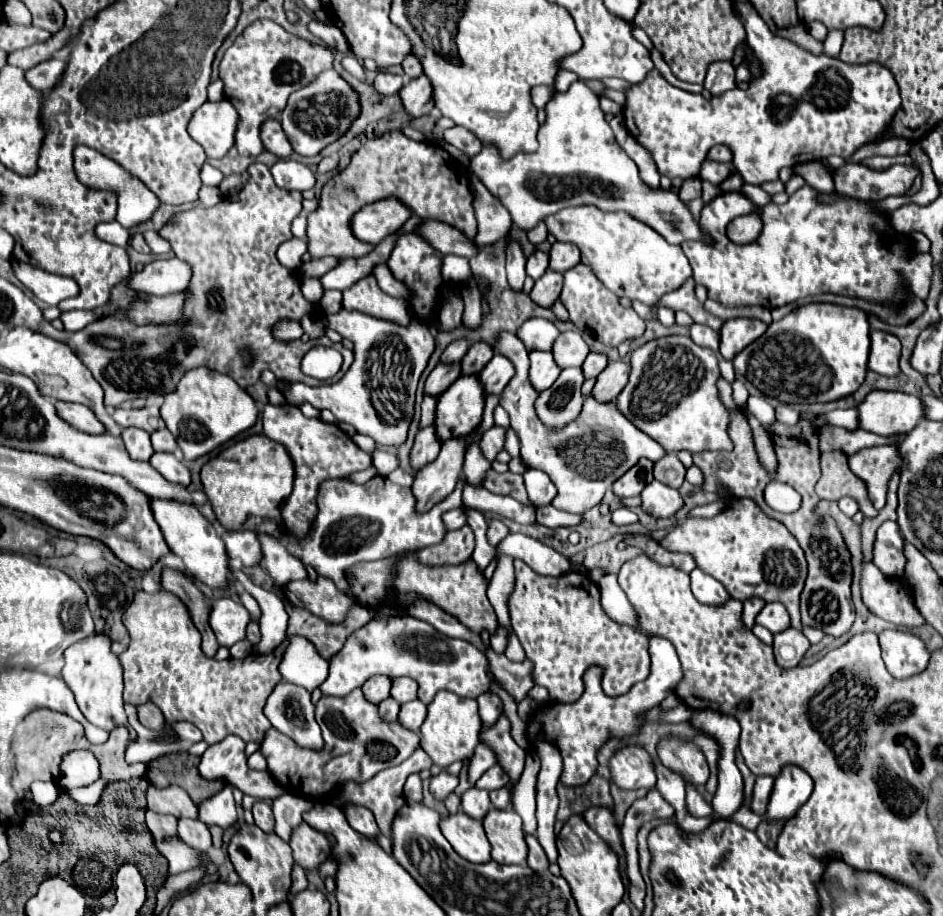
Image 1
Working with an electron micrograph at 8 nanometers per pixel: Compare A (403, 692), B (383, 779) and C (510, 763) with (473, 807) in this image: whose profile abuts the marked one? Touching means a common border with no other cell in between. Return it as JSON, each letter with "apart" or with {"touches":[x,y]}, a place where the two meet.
{"A":"apart","B":"apart","C":"apart"}

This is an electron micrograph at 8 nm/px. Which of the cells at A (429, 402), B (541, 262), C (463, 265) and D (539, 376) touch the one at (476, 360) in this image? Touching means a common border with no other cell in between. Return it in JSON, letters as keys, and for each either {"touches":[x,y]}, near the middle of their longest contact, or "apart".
{"A":"apart","B":"apart","C":"apart","D":"apart"}

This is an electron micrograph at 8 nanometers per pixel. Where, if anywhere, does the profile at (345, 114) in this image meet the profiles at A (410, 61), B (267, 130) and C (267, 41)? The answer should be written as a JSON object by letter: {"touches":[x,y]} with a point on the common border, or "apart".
{"A":"apart","B":{"touches":[287,137]},"C":{"touches":[301,88]}}

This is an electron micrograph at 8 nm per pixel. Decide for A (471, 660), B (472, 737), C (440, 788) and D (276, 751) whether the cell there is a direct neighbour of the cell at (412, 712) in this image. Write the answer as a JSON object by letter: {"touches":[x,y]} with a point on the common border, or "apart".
{"A":{"touches":[422,701]},"B":{"touches":[424,719]},"C":"apart","D":{"touches":[407,728]}}

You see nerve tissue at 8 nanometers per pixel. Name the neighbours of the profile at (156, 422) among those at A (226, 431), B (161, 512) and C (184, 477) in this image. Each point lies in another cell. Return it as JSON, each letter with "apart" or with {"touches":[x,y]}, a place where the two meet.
{"A":{"touches":[164,420]},"B":"apart","C":"apart"}

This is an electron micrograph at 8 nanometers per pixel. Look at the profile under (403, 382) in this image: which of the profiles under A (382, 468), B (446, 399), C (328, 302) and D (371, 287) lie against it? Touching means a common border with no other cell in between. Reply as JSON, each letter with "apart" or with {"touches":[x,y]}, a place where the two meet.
{"A":{"touches":[385,447]},"B":"apart","C":{"touches":[334,313]},"D":{"touches":[377,318]}}

